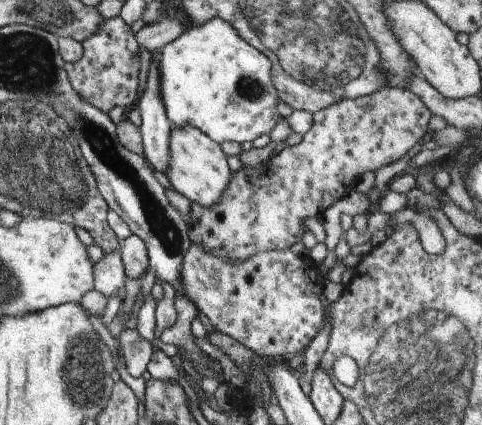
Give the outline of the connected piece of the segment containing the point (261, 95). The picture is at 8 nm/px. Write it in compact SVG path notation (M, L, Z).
M215 17L201 25L188 26L173 42L163 46L159 51L158 71L160 97L171 124L181 128L194 126L213 142L251 142L261 134L268 134L282 118L275 107L278 96L270 75L270 60L249 46L222 18Z

